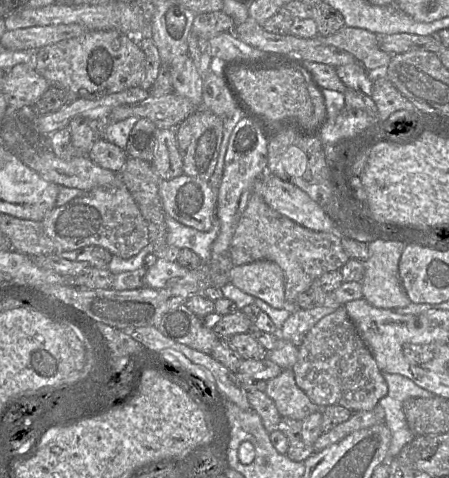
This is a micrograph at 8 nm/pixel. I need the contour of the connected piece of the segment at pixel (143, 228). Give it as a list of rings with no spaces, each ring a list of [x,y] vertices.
[[[123,182],[116,188],[93,189],[80,197],[73,198],[64,205],[55,206],[43,218],[42,226],[46,235],[57,244],[58,252],[75,251],[87,246],[100,246],[107,249],[112,255],[129,259],[136,256],[150,243],[147,223]]]

